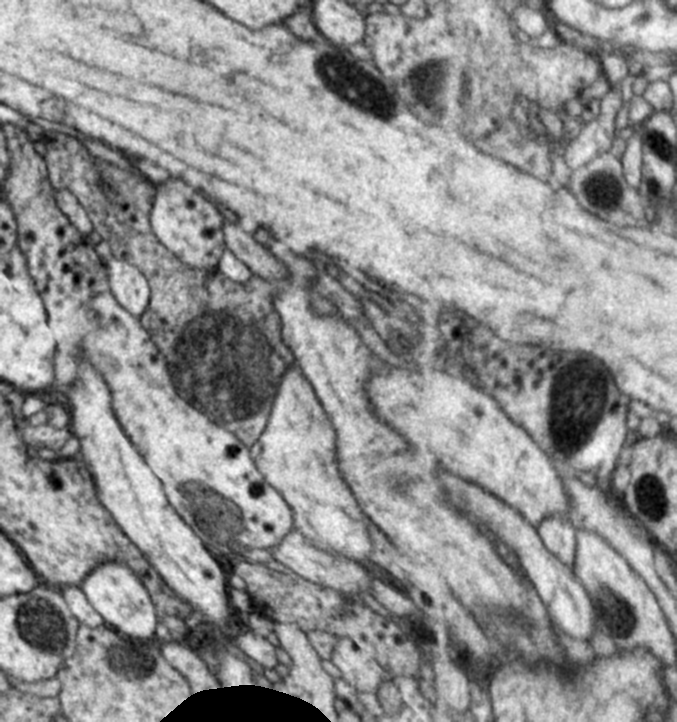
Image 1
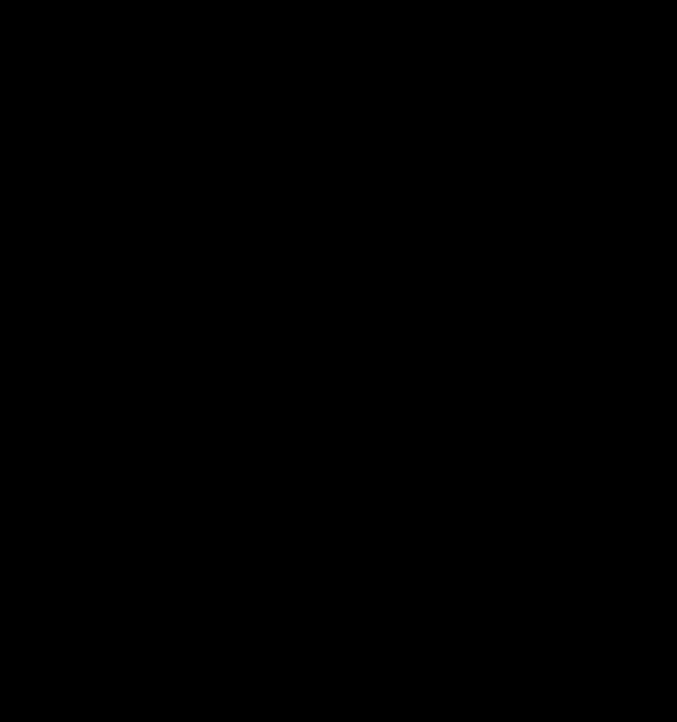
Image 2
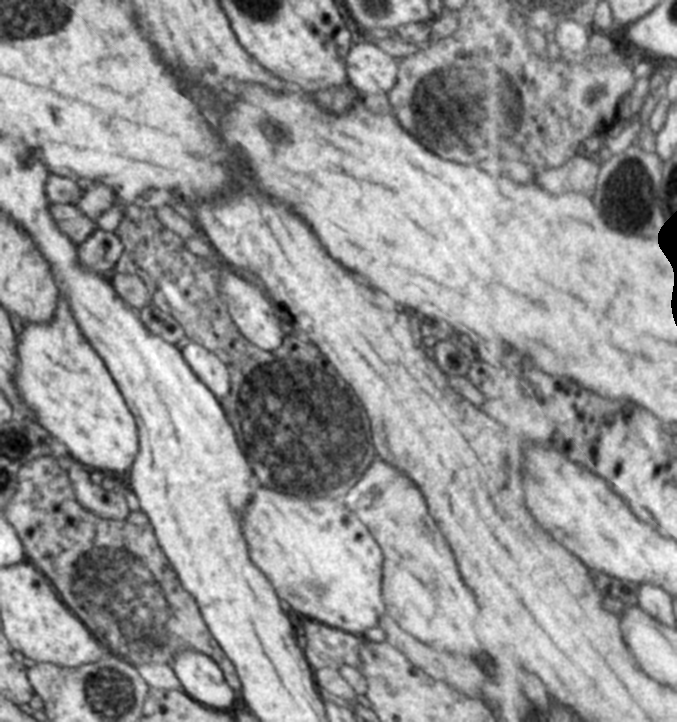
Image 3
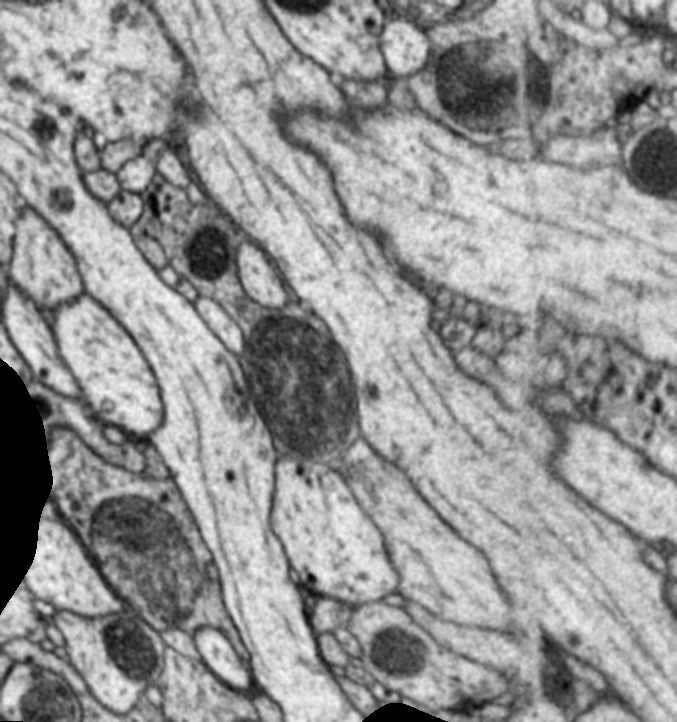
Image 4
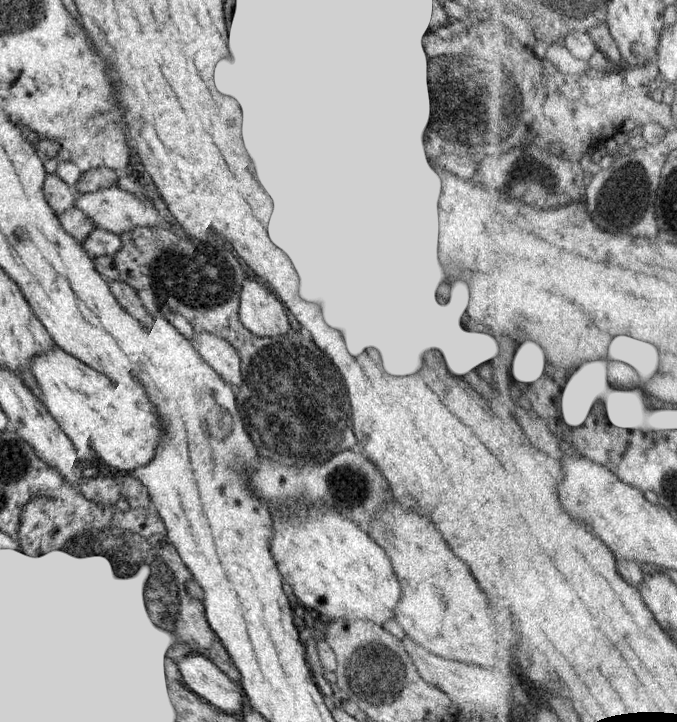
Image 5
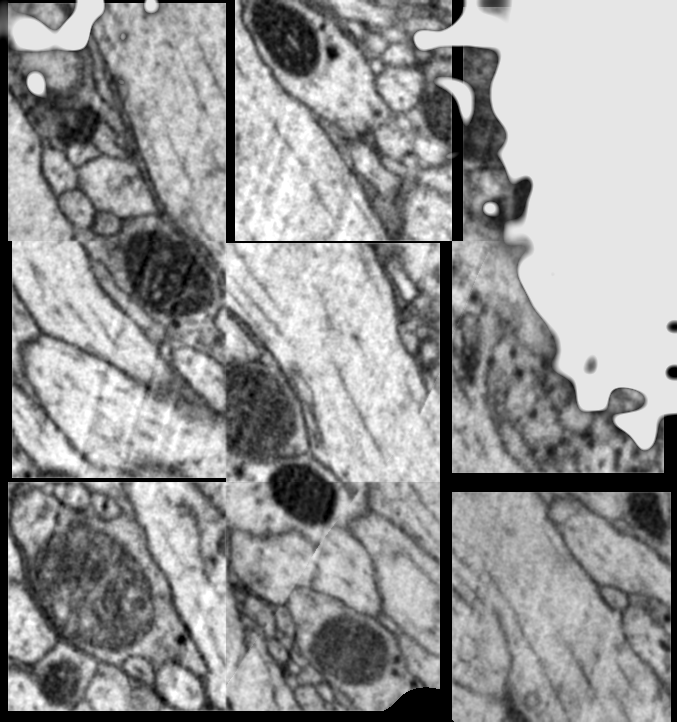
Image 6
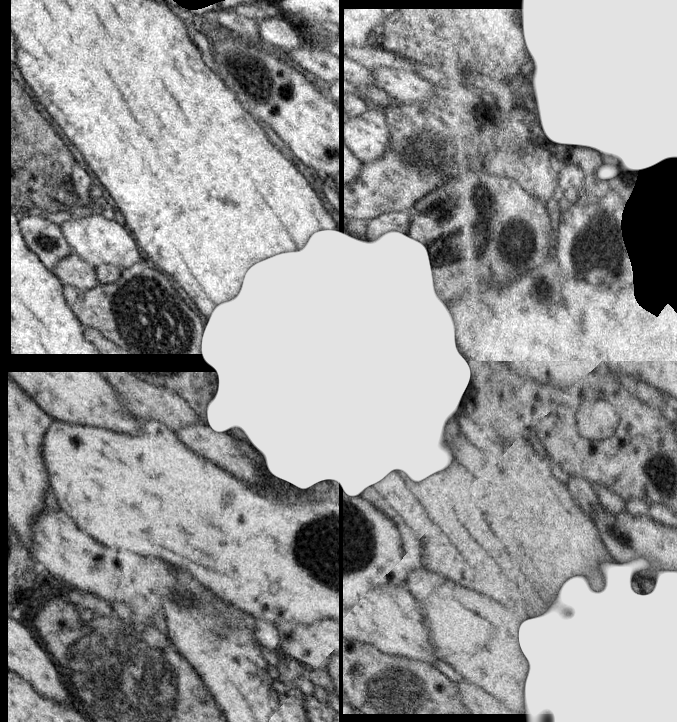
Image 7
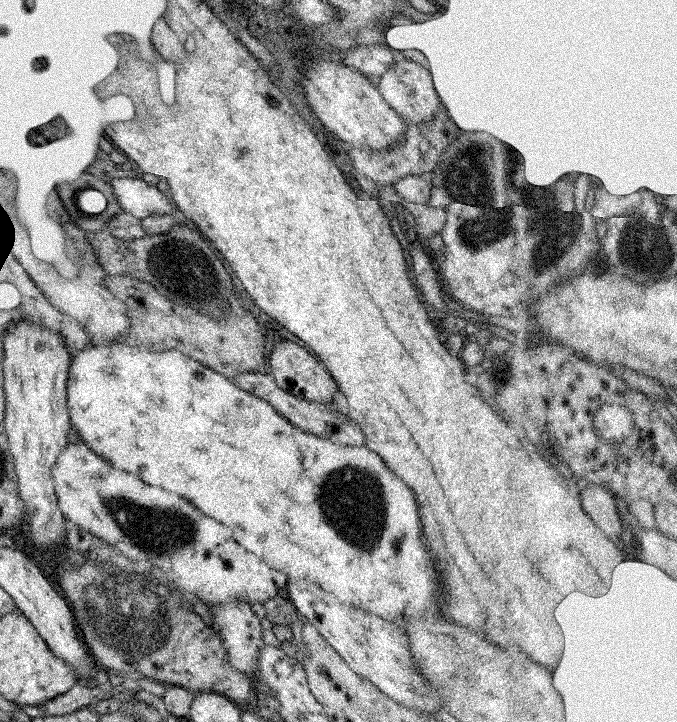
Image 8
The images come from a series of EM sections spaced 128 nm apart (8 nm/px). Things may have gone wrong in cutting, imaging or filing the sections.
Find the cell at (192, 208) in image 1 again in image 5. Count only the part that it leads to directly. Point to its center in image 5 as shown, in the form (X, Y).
(261, 311)

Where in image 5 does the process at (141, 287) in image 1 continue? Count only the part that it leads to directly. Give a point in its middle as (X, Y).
(215, 351)

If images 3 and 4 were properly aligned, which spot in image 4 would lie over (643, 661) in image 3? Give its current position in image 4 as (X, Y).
(671, 610)

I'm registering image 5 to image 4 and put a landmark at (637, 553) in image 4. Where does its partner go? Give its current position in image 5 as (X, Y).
(607, 565)

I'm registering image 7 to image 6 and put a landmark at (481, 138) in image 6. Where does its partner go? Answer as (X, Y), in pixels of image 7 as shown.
(436, 169)

